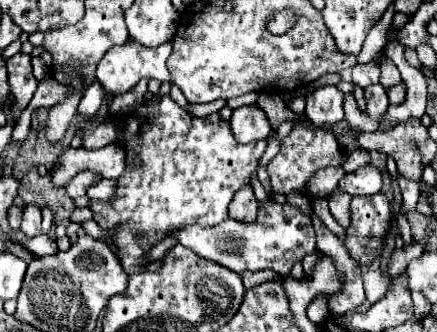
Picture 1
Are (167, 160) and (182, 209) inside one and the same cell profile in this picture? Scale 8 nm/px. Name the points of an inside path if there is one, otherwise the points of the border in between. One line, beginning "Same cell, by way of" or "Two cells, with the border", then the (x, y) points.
Same cell, by way of (180, 209)

